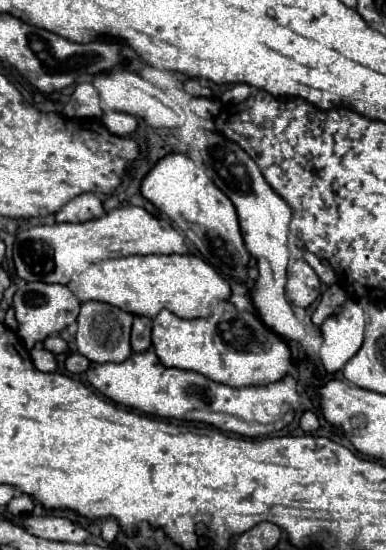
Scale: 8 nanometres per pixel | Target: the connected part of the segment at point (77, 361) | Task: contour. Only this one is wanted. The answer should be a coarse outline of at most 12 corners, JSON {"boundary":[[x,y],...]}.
{"boundary":[[77,352],[69,354],[65,368],[71,374],[85,374],[89,360]]}

